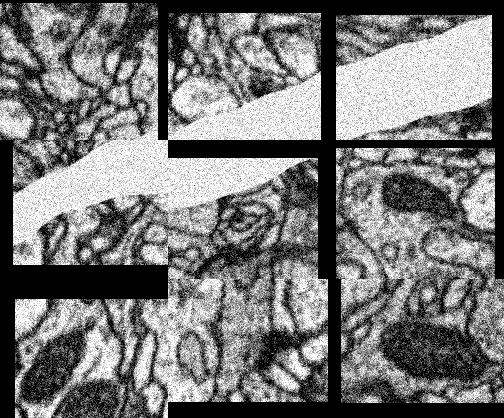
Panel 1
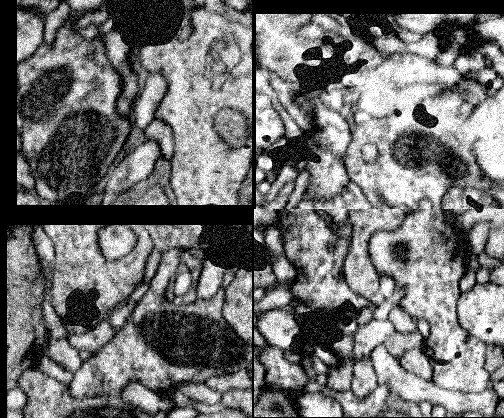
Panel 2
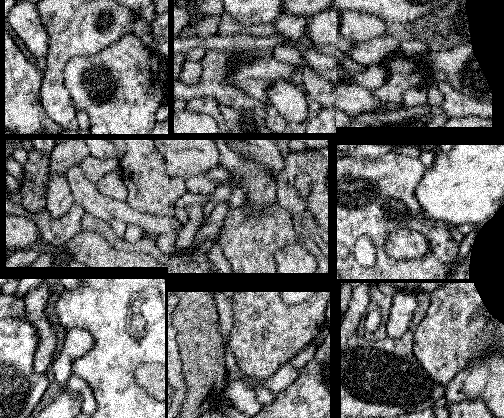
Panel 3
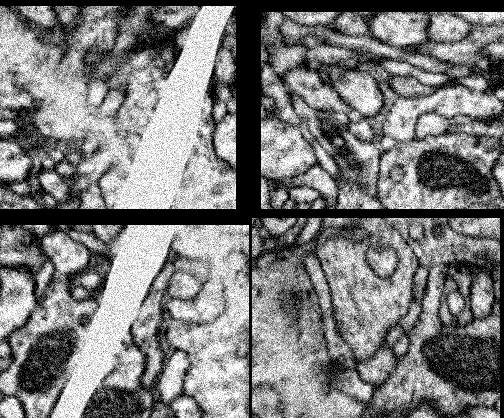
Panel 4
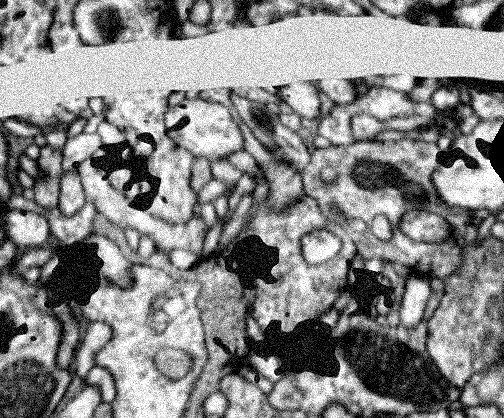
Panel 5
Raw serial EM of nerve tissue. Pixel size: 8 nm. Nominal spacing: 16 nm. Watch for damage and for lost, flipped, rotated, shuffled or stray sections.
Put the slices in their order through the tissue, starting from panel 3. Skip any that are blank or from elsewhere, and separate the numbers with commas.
3, 5, 2, 4, 1

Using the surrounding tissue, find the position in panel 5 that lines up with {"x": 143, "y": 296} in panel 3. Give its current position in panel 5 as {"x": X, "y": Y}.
{"x": 165, "y": 296}

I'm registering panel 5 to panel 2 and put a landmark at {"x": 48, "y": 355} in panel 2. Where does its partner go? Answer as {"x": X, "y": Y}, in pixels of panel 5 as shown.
{"x": 248, "y": 362}

